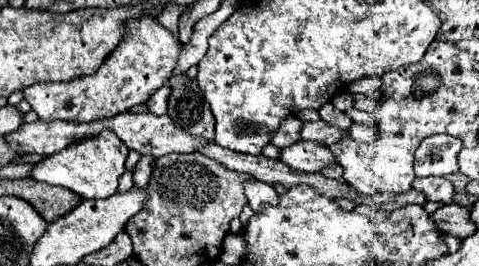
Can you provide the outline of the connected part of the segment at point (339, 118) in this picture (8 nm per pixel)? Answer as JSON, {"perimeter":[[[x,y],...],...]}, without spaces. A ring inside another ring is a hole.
{"perimeter":[[[324,103],[324,105],[318,109],[318,113],[320,113],[322,121],[326,121],[328,125],[334,125],[334,127],[340,127],[340,129],[344,129],[344,131],[348,131],[350,125],[352,125],[352,119],[348,119],[346,113],[334,109],[332,103]]]}

